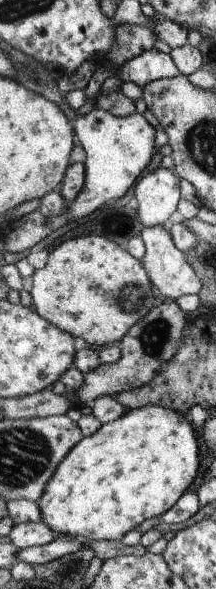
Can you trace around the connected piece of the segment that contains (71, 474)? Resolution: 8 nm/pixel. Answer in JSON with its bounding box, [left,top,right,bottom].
[38,405,199,541]

